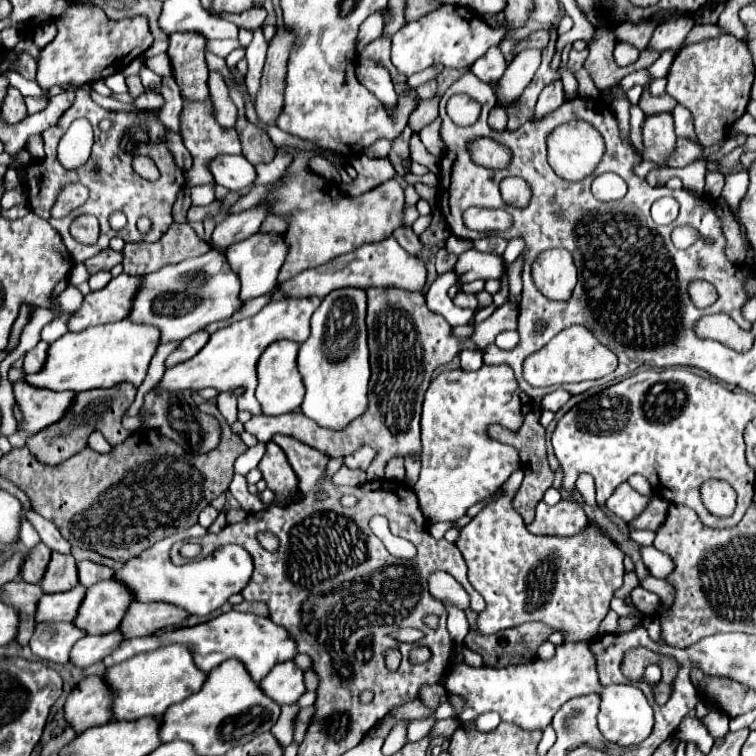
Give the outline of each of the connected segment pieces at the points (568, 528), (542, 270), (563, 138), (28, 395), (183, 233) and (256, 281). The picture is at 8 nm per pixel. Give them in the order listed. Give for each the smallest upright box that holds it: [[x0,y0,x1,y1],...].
[[528,499,588,535],[532,249,578,301],[548,121,604,181],[14,379,76,433],[122,221,210,275],[226,233,288,301]]

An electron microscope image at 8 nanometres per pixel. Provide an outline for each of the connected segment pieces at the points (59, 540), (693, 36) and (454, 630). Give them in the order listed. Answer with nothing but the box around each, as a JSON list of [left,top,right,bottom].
[[26,509,72,553],[682,25,720,47],[446,605,470,645]]

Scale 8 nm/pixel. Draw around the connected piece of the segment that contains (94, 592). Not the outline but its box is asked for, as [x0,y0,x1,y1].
[74,577,134,635]

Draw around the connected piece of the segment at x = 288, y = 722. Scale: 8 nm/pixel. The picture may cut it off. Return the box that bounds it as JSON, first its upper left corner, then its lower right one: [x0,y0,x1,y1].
[272,705,300,747]

